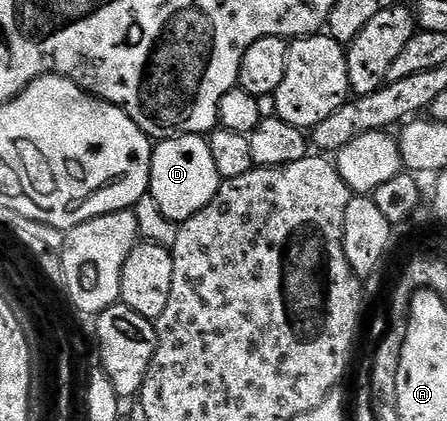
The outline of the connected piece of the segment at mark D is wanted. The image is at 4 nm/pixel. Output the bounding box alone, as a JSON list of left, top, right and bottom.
[148,135,222,225]

